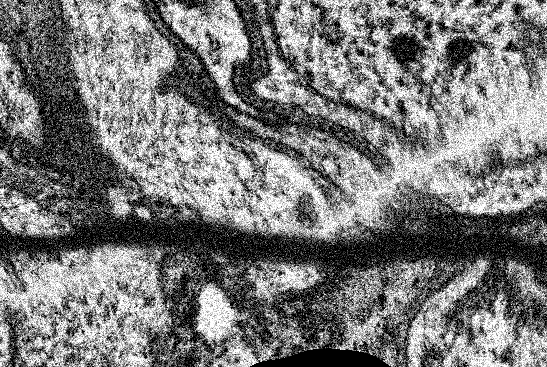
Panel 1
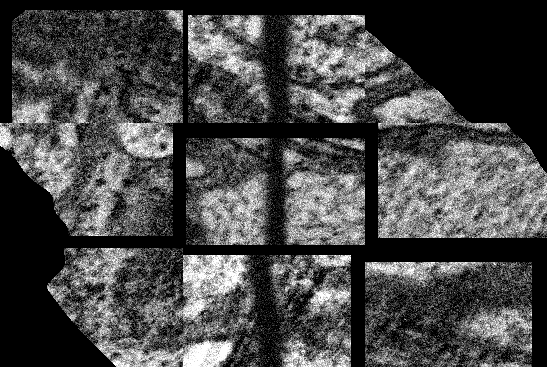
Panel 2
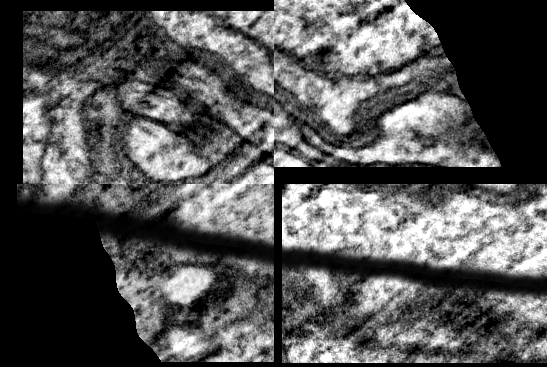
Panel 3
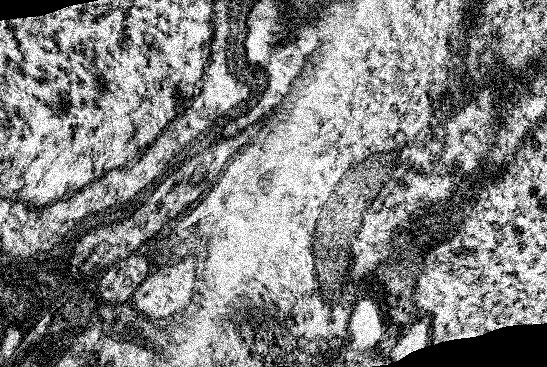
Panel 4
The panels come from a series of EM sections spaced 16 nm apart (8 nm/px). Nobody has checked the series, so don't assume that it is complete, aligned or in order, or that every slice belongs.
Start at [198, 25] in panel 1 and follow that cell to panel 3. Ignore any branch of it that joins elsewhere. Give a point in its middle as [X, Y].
[422, 132]

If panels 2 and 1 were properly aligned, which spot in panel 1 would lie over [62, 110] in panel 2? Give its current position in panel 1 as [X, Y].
[489, 293]

